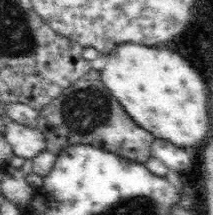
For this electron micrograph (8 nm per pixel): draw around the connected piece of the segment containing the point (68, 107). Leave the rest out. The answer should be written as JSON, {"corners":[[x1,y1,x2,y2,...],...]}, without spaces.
{"corners":[[89,70,81,79,73,82,61,90,61,93,47,103,40,111,39,116,34,122,35,127,42,131,46,139,46,151,49,151,59,157,59,153,70,145,83,144,93,146,118,156,131,159,131,161,139,161,145,163,151,157,151,145,154,135,147,133,145,129,141,129,139,125,135,125,123,106,117,101,116,97,104,86,100,78,99,70]]}

